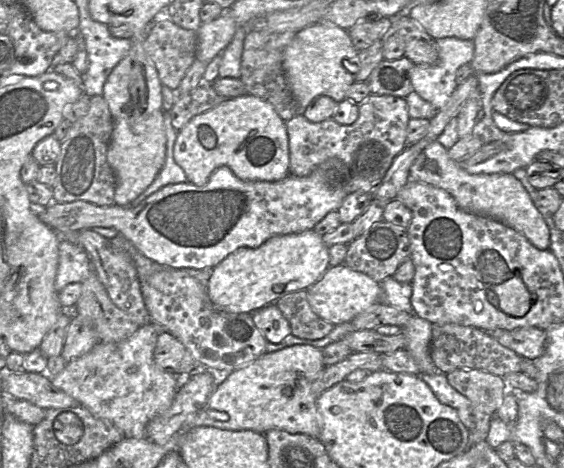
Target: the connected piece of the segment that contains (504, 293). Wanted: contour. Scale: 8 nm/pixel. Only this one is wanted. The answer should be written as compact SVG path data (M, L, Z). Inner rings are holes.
M513 278L496 289L499 310L512 317L524 316L531 306L531 295L518 278Z

